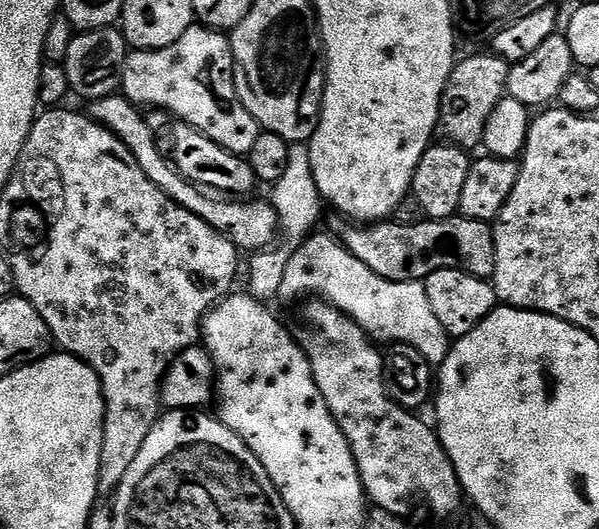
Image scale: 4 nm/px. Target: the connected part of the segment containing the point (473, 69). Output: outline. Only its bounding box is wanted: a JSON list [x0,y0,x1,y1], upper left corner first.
[439,51,511,151]

